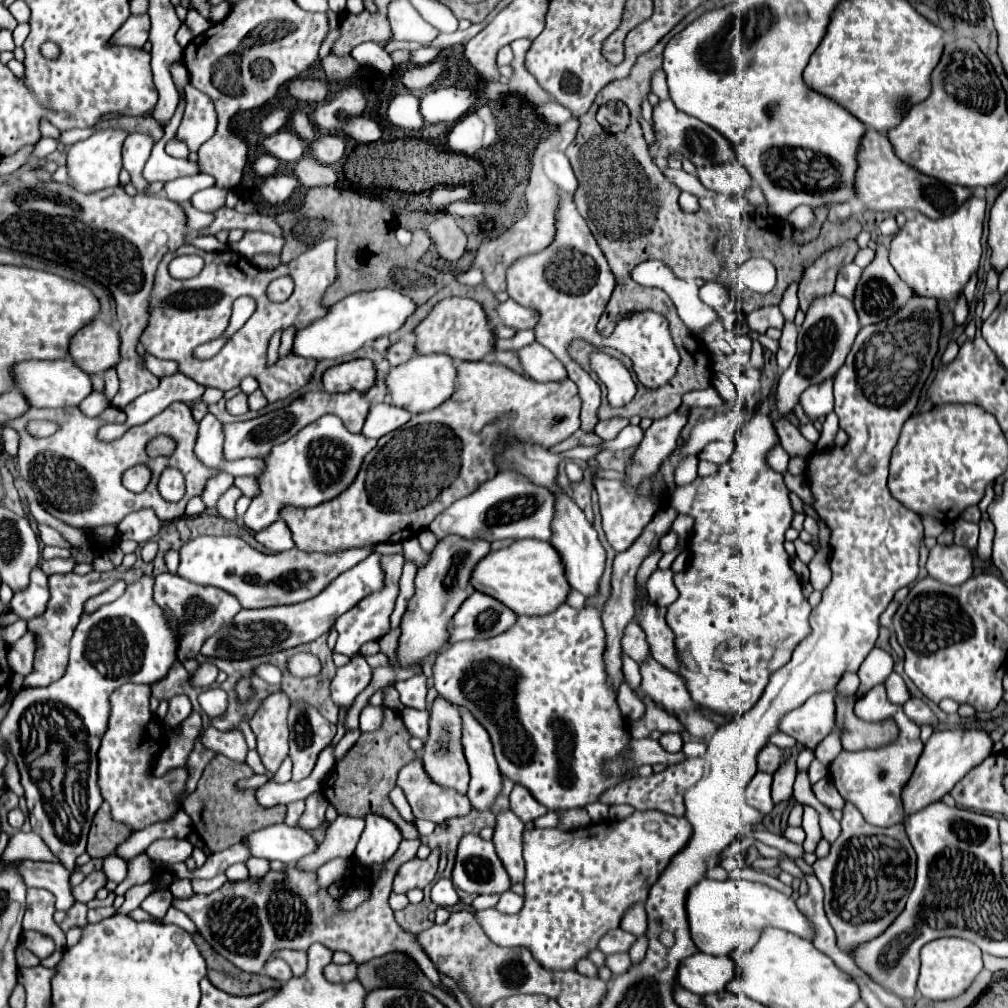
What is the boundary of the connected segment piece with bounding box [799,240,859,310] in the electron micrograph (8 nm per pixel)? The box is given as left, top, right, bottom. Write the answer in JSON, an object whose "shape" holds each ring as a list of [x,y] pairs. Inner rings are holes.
{"shape":[[[845,240],[843,244],[829,248],[829,252],[823,252],[813,266],[809,266],[803,272],[803,278],[799,282],[799,308],[807,310],[811,300],[817,294],[831,294],[835,286],[835,276],[839,268],[853,262],[859,246],[855,240]]]}

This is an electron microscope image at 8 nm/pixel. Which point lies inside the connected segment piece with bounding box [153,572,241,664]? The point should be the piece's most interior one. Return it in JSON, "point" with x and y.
{"point":[195,612]}

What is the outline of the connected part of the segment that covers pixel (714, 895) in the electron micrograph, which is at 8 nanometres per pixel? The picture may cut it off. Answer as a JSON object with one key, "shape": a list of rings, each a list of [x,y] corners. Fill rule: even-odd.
{"shape":[[[703,878],[697,882],[685,900],[689,932],[697,950],[711,954],[711,956],[725,956],[735,948],[747,952],[755,946],[765,926],[781,928],[801,938],[811,938],[813,930],[809,920],[797,910],[795,900],[761,884],[761,882],[747,882],[747,880],[707,880]]]}

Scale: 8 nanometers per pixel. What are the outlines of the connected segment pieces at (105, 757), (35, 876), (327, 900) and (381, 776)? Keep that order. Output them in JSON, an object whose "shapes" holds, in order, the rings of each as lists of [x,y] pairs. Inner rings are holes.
{"shapes":[[[[123,684],[111,694],[111,712],[107,732],[99,746],[99,788],[105,802],[111,806],[111,816],[117,822],[143,830],[149,824],[169,820],[177,812],[177,794],[187,780],[185,768],[173,768],[163,778],[149,776],[155,754],[163,746],[163,730],[147,704],[149,686]]],[[[17,860],[11,864],[19,864],[19,868],[23,868],[23,882],[27,884],[27,888],[43,888],[55,894],[57,910],[69,910],[75,904],[69,884],[71,872],[65,870],[59,862]]],[[[403,840],[395,856],[391,856],[391,860],[387,860],[381,866],[363,868],[363,864],[351,858],[351,866],[343,878],[343,886],[351,888],[365,882],[371,894],[361,906],[349,912],[341,910],[339,900],[331,898],[327,888],[319,886],[315,872],[301,870],[297,868],[297,864],[287,864],[283,872],[269,870],[261,878],[249,876],[247,880],[241,880],[241,882],[227,882],[211,894],[193,894],[185,900],[173,898],[171,906],[185,912],[195,922],[199,934],[211,944],[211,948],[219,952],[223,958],[227,958],[231,964],[241,968],[243,972],[263,974],[267,960],[271,960],[275,952],[285,950],[285,948],[307,950],[311,944],[321,942],[333,952],[335,950],[349,952],[355,964],[365,964],[389,952],[403,952],[417,962],[423,974],[435,986],[455,996],[453,990],[441,982],[437,968],[431,964],[423,948],[419,948],[419,944],[415,942],[415,936],[405,932],[395,922],[393,910],[387,904],[387,898],[391,894],[391,884],[393,884],[399,864],[415,858],[419,844],[421,844],[419,840]]],[[[385,710],[385,722],[381,730],[363,732],[357,744],[347,752],[347,756],[341,762],[337,762],[337,766],[324,784],[325,799],[335,806],[339,814],[349,814],[359,818],[367,814],[381,814],[399,826],[403,838],[419,838],[415,824],[405,822],[389,800],[389,792],[395,788],[399,770],[415,758],[415,752],[409,748],[409,740],[411,734],[407,732],[401,716],[391,710]]]]}

